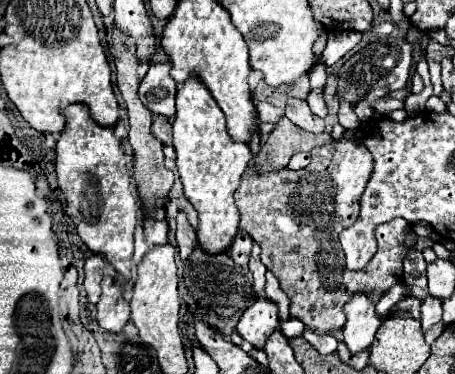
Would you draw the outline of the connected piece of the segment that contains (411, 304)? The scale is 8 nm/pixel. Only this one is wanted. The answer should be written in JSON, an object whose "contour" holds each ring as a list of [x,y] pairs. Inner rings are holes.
{"contour":[[[406,297],[406,299],[402,299],[390,313],[408,311],[414,319],[420,319],[420,305],[422,305],[422,299],[418,299],[418,297]]]}

